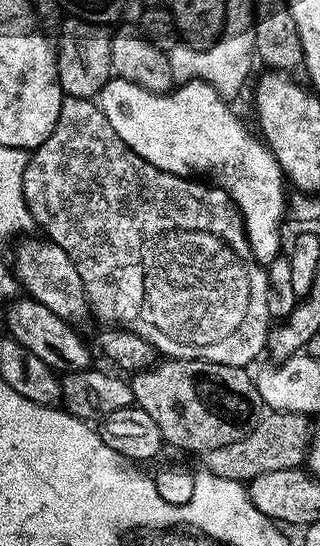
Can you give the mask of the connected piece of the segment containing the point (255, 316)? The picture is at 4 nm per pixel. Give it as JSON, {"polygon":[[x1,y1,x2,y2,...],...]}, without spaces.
{"polygon":[[77,96,65,99,50,138,39,144,28,157,28,165,22,178,22,190,33,221,44,231,41,233,60,246,78,268,91,315,96,315,101,320,101,325,132,331,151,344,161,357,174,360,205,360,247,369,248,363,258,359,260,351,262,353,265,351,270,331,270,317,266,310,268,274,265,265,259,264,252,256,250,242,246,238,244,229,244,219,237,210,236,203,224,190,211,182,201,182,196,178,163,172,143,160,138,154,134,154,134,150,126,146,122,138,118,138,114,126,106,122,106,114,102,114,99,103,95,99,87,100]]}

